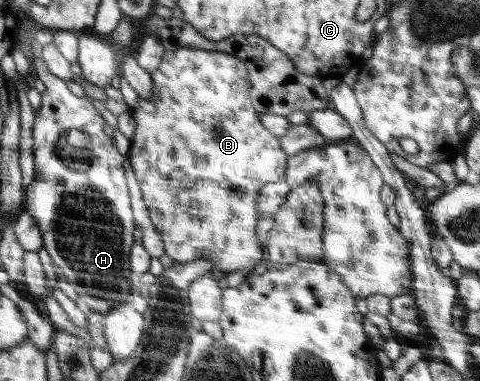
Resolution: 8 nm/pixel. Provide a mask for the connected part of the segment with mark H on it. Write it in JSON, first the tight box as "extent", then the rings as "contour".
{"extent":[24,39,138,315],"contour":[[[30,39],[30,47],[33,53],[34,69],[36,69],[37,78],[44,83],[46,90],[41,93],[42,103],[40,109],[35,114],[32,137],[33,158],[35,165],[34,181],[30,183],[28,195],[24,196],[25,208],[38,225],[42,234],[43,247],[49,253],[54,265],[58,265],[64,274],[64,278],[70,283],[76,285],[76,293],[79,295],[77,302],[86,310],[97,311],[104,315],[106,312],[112,311],[116,304],[128,302],[128,293],[130,293],[130,264],[129,257],[131,247],[134,243],[138,243],[138,225],[134,221],[134,211],[132,211],[132,199],[130,199],[130,187],[126,181],[126,171],[124,171],[124,161],[128,155],[122,155],[116,147],[114,136],[110,136],[110,121],[106,121],[106,117],[102,117],[102,109],[98,109],[98,105],[94,105],[93,99],[78,97],[70,92],[70,80],[64,81],[55,75],[52,75],[42,59],[42,48],[36,39]]]}

